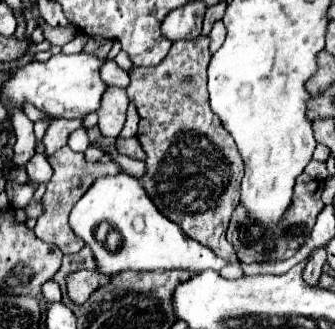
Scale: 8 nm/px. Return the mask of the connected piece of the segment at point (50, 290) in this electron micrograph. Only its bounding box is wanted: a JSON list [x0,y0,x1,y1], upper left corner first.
[42,280,60,302]

